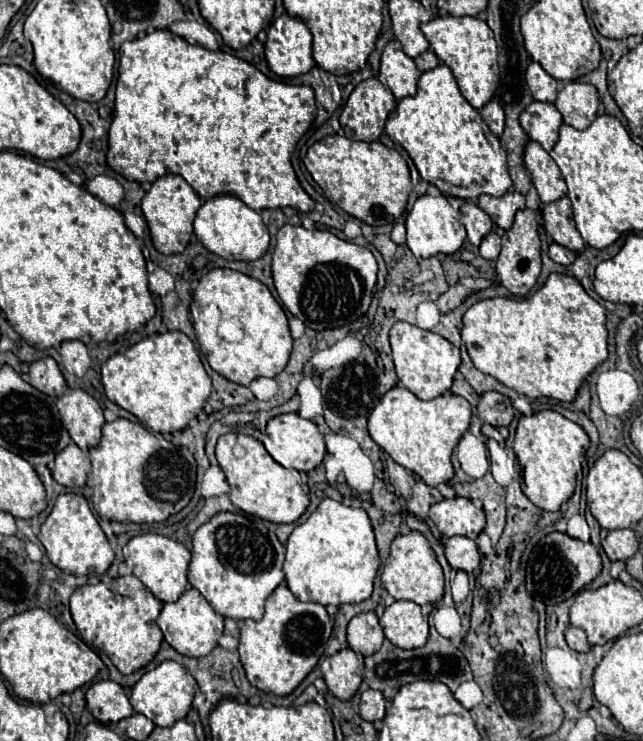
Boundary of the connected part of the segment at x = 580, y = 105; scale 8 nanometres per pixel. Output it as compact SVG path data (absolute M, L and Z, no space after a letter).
M566 82L564 88L558 92L558 98L554 104L564 118L564 124L576 130L584 130L596 118L600 98L592 84Z

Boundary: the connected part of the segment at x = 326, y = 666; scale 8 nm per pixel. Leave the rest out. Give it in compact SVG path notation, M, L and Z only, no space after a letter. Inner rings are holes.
M350 648L325 658L320 670L328 690L340 700L350 700L362 682L358 656Z

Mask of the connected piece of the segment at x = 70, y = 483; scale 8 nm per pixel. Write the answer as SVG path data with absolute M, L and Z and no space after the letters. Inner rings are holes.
M70 442L58 456L56 456L56 468L52 472L54 480L66 488L80 488L86 484L90 472L90 460L84 456L84 452Z

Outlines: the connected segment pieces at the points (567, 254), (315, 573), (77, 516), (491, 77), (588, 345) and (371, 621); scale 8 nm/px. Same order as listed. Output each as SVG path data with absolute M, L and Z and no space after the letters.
M550 244L548 256L550 256L554 262L558 262L558 264L564 264L564 266L568 266L568 264L572 264L572 262L574 262L574 258L576 258L576 252L572 252L572 250L568 250L568 248L560 246L560 244Z
M324 498L312 516L292 530L286 542L286 584L302 602L318 602L322 606L362 602L372 596L378 566L374 528L366 510L346 506L332 498Z
M66 492L56 498L52 512L42 524L38 540L44 544L50 562L74 576L104 574L114 560L114 552L106 540L106 534L102 532L96 516L92 514L86 498L80 494Z
M442 16L422 24L422 32L430 42L434 54L452 70L462 96L474 106L482 108L494 96L494 90L499 85L498 46L492 30L484 22L484 18L472 16Z
M550 274L542 288L528 298L486 298L472 304L462 316L462 344L466 346L474 366L502 382L504 386L528 398L556 398L574 402L584 378L608 358L606 310L572 276Z
M362 612L348 622L348 646L362 656L374 654L384 642L382 626L374 612Z

